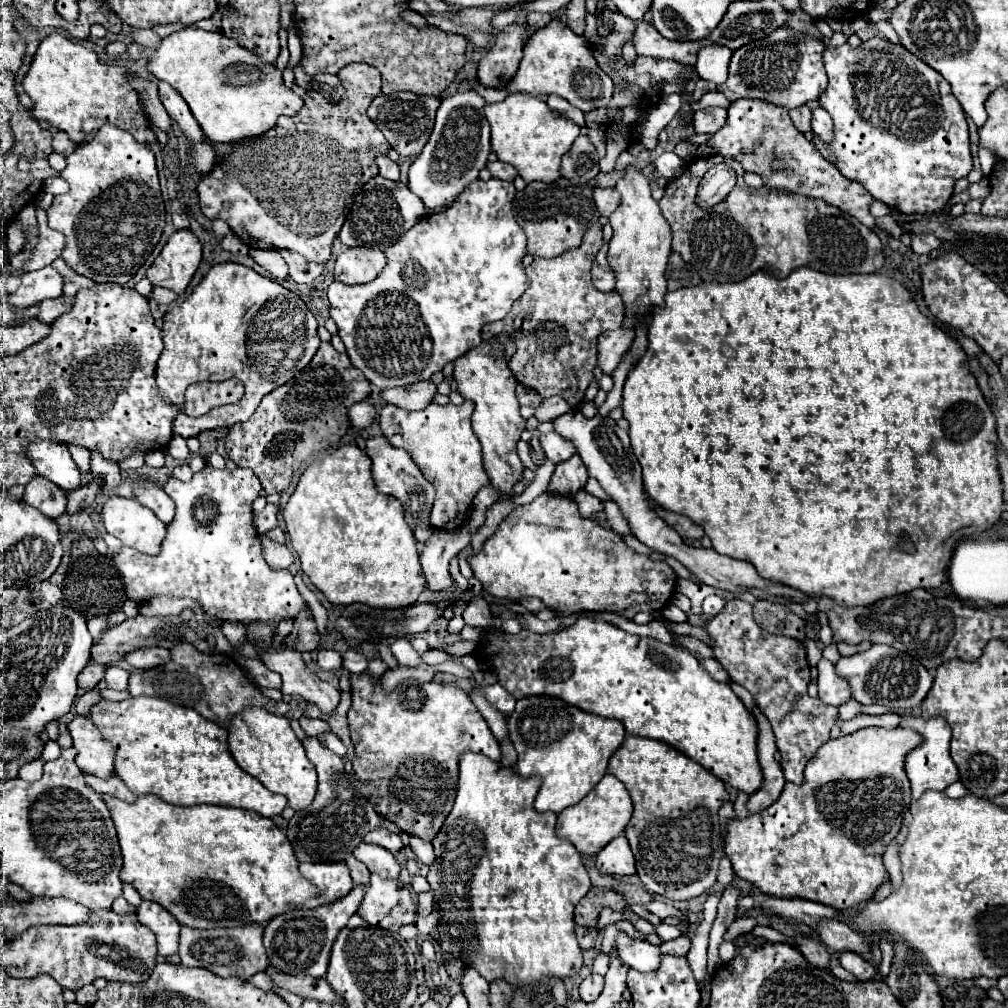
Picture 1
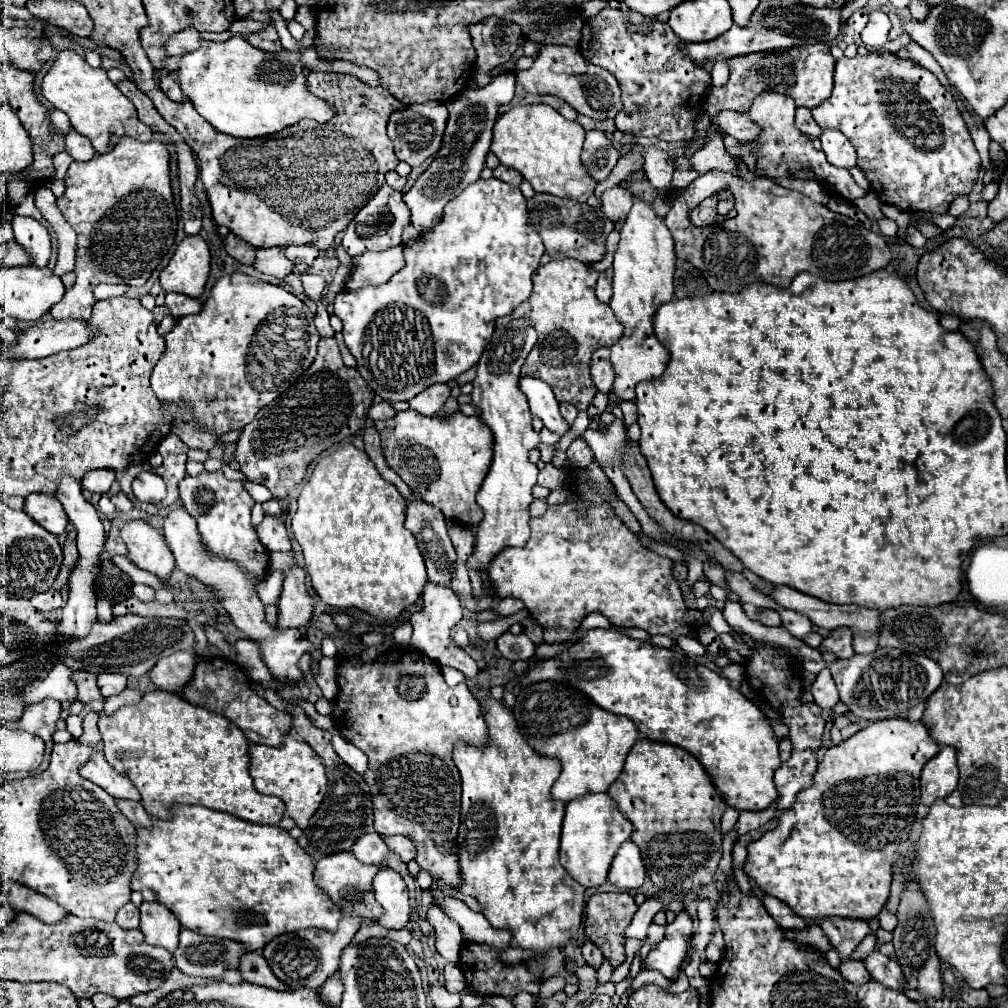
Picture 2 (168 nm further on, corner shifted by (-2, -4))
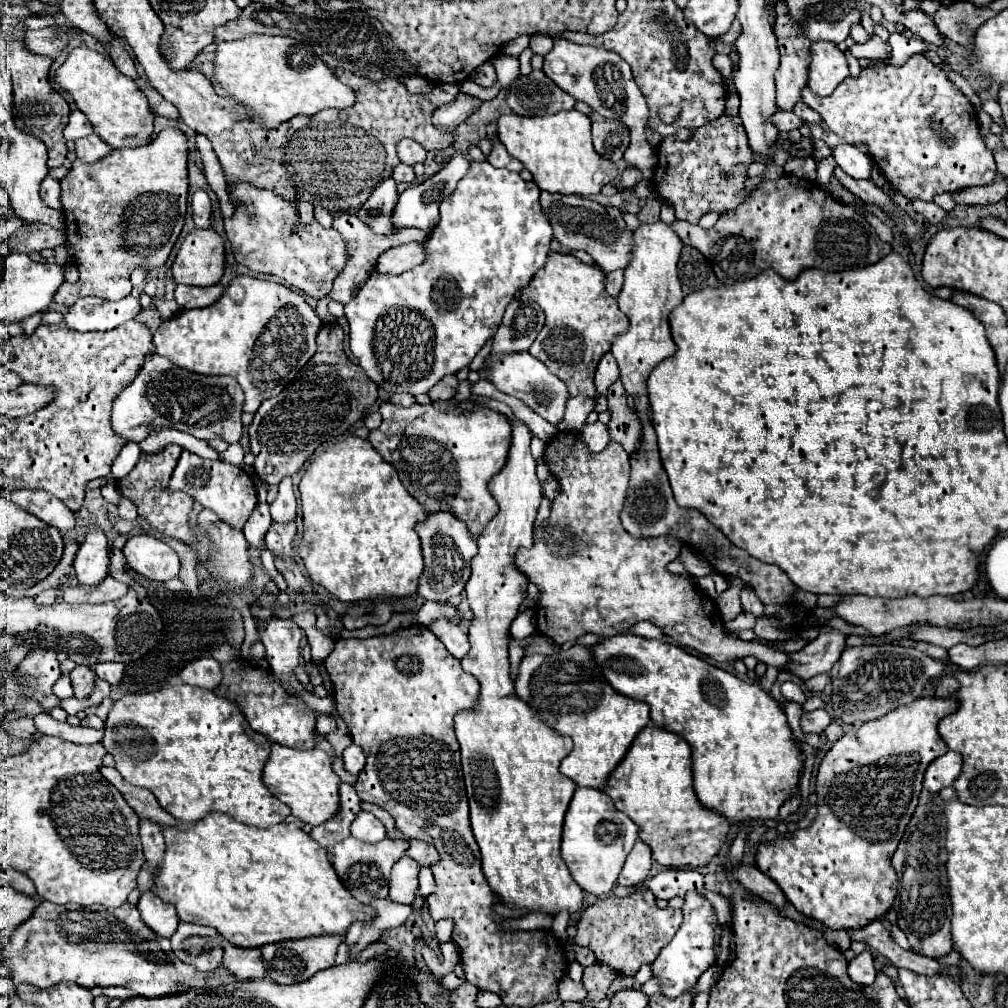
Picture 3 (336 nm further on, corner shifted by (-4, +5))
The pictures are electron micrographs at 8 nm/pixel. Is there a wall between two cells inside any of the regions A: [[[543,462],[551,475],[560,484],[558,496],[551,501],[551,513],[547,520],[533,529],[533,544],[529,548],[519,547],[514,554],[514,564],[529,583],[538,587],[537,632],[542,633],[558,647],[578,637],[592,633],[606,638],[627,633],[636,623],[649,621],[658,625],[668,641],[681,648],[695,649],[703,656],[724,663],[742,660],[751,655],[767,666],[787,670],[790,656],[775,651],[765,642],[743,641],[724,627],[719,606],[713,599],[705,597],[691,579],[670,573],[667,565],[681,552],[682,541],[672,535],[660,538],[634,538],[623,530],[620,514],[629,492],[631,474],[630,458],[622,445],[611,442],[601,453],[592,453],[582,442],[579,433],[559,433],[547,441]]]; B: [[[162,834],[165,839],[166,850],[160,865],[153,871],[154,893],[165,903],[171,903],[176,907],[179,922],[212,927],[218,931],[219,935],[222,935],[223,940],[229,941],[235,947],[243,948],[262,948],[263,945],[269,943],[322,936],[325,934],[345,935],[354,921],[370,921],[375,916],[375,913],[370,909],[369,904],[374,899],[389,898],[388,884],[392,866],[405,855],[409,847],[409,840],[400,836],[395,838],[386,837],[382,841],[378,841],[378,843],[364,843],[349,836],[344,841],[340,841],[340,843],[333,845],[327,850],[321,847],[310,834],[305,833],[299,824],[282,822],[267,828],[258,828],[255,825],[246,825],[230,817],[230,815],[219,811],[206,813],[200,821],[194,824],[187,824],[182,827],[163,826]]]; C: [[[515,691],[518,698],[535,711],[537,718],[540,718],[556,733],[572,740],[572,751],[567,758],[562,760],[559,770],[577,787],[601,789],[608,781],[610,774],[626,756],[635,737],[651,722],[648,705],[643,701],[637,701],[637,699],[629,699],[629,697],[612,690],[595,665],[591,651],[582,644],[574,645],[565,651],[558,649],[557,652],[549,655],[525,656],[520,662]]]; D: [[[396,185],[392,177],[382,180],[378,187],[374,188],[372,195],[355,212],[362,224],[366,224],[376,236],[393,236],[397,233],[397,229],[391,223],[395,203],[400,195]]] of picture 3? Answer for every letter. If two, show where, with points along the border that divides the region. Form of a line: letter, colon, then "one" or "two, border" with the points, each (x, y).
A: one
B: two, border (327, 850), (328, 861), (332, 865), (341, 884), (360, 902), (368, 904)
C: one
D: one

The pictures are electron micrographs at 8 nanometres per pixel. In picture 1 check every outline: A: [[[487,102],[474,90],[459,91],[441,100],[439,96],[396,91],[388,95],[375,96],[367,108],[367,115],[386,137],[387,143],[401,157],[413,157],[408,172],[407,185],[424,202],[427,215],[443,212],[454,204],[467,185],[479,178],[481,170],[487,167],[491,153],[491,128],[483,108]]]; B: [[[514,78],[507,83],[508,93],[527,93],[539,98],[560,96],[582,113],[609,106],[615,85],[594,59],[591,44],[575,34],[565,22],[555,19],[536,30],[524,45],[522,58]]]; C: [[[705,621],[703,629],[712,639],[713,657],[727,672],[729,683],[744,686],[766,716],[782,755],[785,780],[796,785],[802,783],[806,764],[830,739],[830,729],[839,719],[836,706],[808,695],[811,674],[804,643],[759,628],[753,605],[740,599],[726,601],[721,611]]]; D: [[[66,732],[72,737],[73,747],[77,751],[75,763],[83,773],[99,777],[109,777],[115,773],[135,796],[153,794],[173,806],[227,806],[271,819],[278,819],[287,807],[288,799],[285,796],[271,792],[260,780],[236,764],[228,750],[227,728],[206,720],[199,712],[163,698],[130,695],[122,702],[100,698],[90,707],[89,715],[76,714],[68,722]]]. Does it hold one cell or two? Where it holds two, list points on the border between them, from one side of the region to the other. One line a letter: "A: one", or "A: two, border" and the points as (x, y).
A: two, border (441, 100), (435, 112), (429, 138), (414, 158)
B: one
C: one
D: two, border (89, 715), (98, 733), (110, 744), (114, 751), (112, 761), (115, 772)

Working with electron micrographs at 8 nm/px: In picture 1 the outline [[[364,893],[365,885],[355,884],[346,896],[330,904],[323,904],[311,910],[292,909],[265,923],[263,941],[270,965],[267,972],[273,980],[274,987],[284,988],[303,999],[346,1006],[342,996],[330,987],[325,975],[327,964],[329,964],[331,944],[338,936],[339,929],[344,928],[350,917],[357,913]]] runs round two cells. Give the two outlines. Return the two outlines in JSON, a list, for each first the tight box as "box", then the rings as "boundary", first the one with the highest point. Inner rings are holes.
[{"box":[263,884,365,977],"boundary":[[[355,884],[346,896],[330,904],[323,904],[311,910],[292,909],[275,916],[265,923],[263,941],[266,947],[269,965],[277,972],[292,976],[325,977],[329,964],[331,944],[338,936],[339,929],[357,913],[365,893],[364,884]]]},{"box":[267,966,346,1006],"boundary":[[[271,966],[267,969],[267,972],[270,974],[271,980],[273,980],[274,987],[284,988],[294,995],[297,994],[299,997],[301,996],[303,999],[312,999],[317,1002],[346,1006],[345,1000],[330,987],[325,977],[292,976],[277,972],[277,970]]]}]

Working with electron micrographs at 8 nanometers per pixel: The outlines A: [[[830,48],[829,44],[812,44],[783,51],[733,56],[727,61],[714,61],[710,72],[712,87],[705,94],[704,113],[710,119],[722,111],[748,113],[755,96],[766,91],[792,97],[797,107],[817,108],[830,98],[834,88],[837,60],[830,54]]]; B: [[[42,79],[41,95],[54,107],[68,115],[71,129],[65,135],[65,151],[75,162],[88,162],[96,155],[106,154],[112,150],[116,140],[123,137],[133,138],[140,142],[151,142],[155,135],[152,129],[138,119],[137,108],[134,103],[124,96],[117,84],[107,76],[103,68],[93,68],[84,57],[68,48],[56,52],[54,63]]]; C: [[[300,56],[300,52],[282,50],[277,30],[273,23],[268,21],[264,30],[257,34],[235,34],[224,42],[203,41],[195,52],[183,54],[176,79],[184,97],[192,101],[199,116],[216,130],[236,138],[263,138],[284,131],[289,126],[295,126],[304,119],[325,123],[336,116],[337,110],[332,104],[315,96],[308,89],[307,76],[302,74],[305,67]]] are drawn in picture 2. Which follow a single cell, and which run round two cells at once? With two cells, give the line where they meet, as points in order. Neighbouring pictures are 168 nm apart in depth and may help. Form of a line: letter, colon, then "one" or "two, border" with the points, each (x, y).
A: two, border (726, 61), (725, 63), (728, 68), (727, 80), (721, 86), (712, 87)
B: two, border (71, 129), (73, 128), (85, 135), (97, 154)
C: two, border (245, 35), (244, 37), (259, 49), (281, 51)

